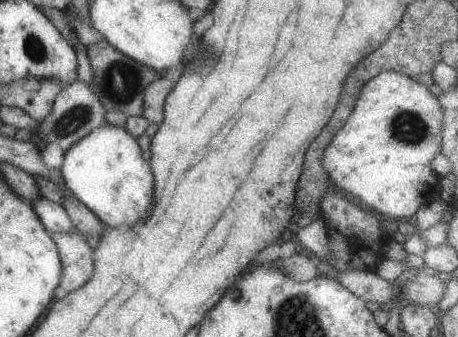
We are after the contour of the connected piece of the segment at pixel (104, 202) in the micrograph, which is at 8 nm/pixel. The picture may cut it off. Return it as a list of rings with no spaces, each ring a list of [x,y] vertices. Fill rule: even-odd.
[[[106,121],[105,126],[95,128],[65,151],[61,168],[65,185],[106,227],[126,229],[135,226],[135,222],[141,222],[149,214],[155,189],[151,166],[142,153],[126,126]]]

